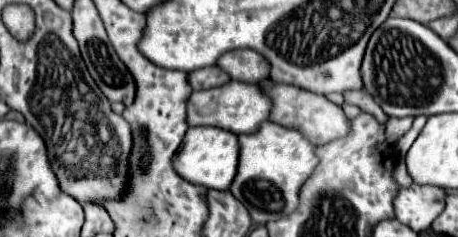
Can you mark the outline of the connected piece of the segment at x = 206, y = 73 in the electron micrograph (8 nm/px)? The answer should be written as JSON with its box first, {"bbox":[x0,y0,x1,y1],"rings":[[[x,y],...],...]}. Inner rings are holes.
{"bbox":[188,66,230,90],"rings":[[[206,66],[206,68],[198,68],[188,72],[188,84],[192,86],[192,90],[206,90],[206,88],[216,88],[222,86],[230,80],[228,74],[224,74],[218,66]]]}

